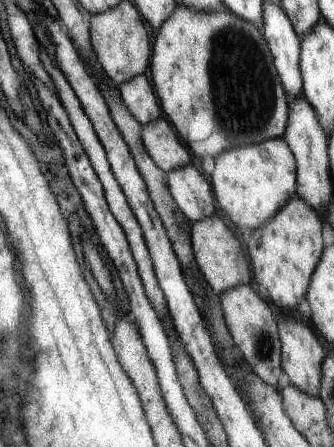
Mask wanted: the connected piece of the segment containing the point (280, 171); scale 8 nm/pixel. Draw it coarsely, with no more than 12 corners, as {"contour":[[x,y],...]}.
{"contour":[[284,138],[219,154],[225,215],[262,228],[297,192]]}

